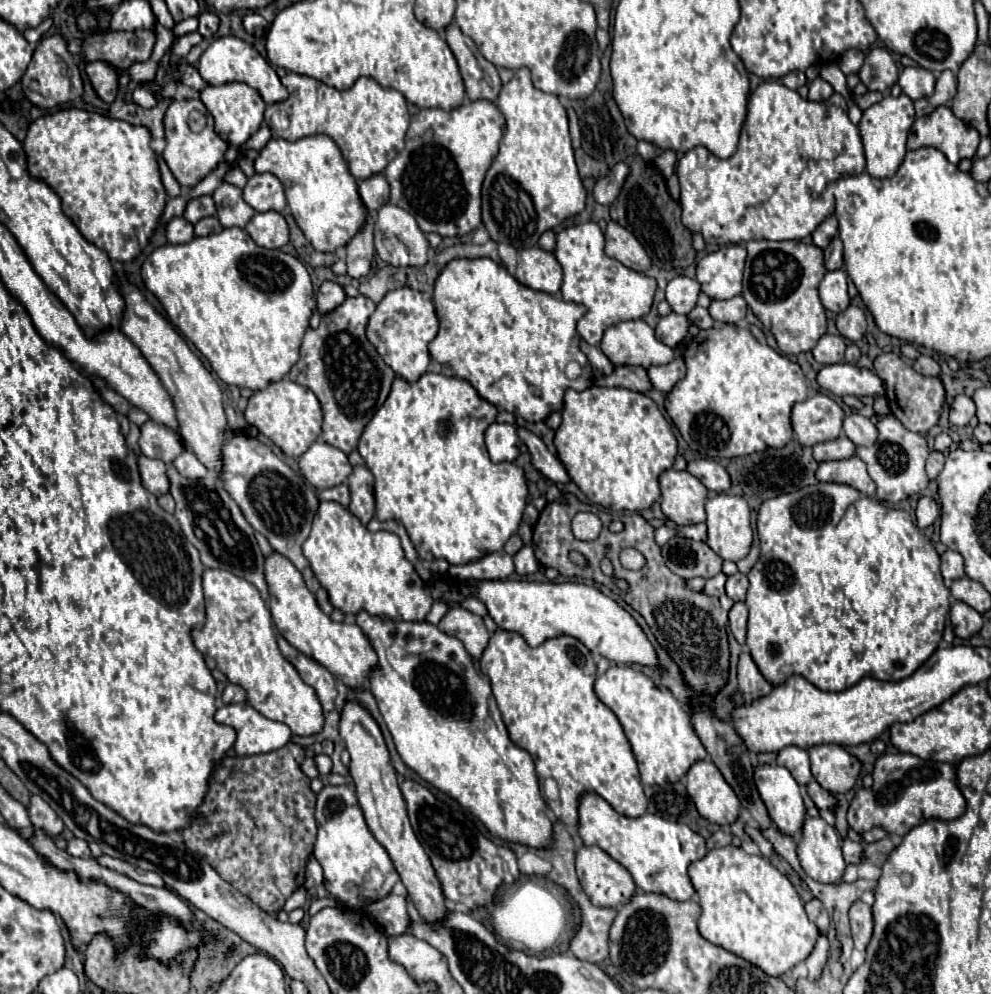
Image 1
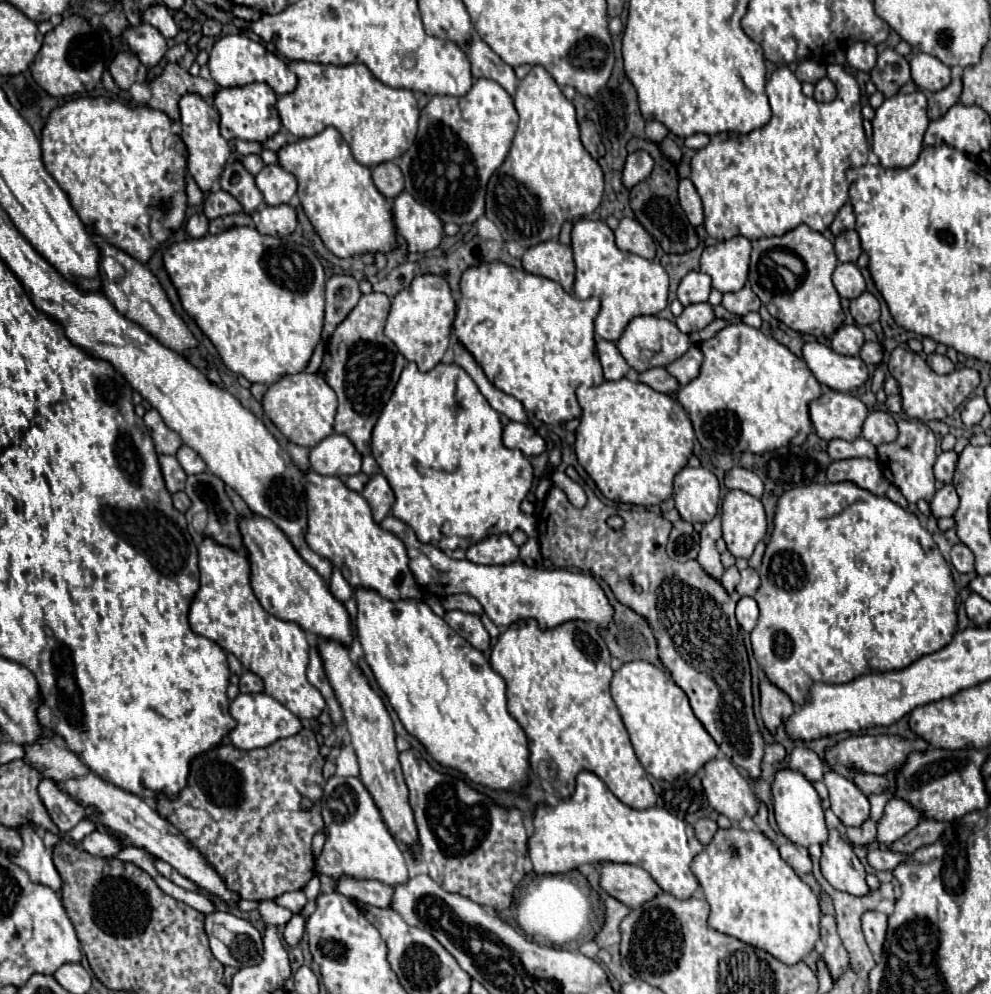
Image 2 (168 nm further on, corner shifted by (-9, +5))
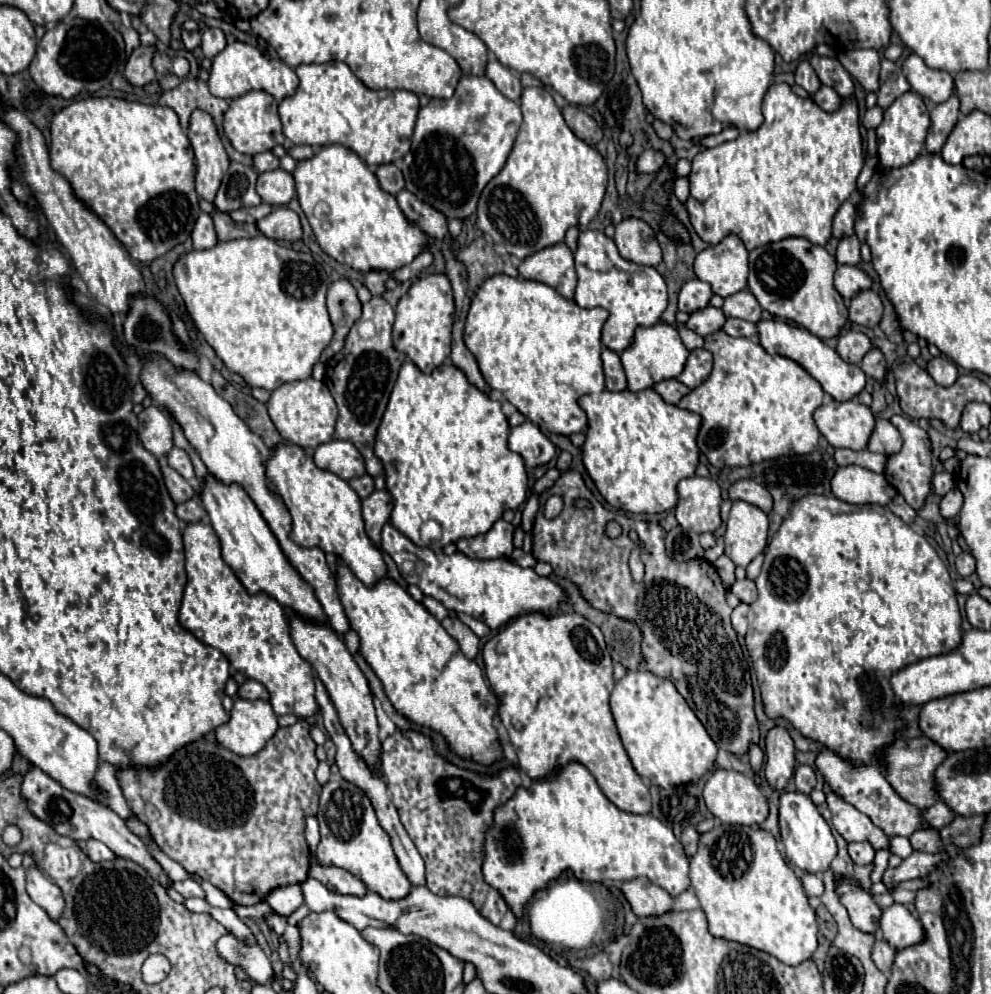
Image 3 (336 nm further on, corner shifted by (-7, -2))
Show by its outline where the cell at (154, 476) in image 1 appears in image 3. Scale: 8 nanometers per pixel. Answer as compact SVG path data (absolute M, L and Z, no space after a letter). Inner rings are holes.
M164 458L160 460L160 466L162 466L164 482L166 482L166 488L168 488L170 496L172 496L172 500L174 500L176 504L190 500L190 498L194 496L194 486L192 486L188 480L184 480L174 468L170 468Z

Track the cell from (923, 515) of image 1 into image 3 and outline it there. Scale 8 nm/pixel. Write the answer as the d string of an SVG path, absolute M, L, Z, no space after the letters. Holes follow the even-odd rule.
M954 488L946 496L942 496L942 500L940 500L940 516L942 518L946 518L946 520L954 518L960 512L960 508L962 508L962 494L958 488Z

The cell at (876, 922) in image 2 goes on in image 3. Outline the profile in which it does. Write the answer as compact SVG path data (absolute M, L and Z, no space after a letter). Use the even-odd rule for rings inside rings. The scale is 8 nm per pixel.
M884 938L876 940L874 946L872 946L872 960L874 960L874 964L876 964L884 974L888 974L888 968L892 966L892 956L894 956L894 952L896 952L896 950L894 950Z

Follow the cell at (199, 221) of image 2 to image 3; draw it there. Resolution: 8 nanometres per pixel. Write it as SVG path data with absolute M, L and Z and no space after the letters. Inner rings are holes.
M202 212L202 214L198 216L198 220L196 220L196 224L194 224L194 230L192 230L192 242L194 242L194 248L196 248L196 250L212 248L212 244L218 242L210 214L204 214L204 212Z

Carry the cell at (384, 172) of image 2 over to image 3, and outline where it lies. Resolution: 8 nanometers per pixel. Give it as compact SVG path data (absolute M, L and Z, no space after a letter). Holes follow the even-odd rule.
M382 164L378 166L376 170L376 178L378 178L378 184L384 192L396 196L402 188L404 188L404 178L402 178L402 172L400 168L396 168L394 164Z

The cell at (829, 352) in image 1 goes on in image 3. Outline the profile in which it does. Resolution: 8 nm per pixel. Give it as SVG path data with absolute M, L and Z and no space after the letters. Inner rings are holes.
M850 330L838 336L838 346L836 352L840 354L842 360L850 362L850 364L860 364L860 360L864 358L864 354L872 348L868 336L864 336L862 332Z

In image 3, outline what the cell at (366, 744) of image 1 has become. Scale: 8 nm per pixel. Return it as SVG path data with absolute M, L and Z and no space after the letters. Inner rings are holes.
M290 616L290 624L292 624L292 640L294 640L300 656L304 656L314 666L320 680L324 682L324 686L330 694L330 700L336 706L338 718L352 742L354 752L378 776L382 744L378 738L378 718L376 718L376 708L374 708L374 700L372 700L372 692L370 692L366 676L362 674L362 670L358 668L358 664L354 662L350 652L346 650L342 638L328 624L306 622L306 620L300 620L298 616Z

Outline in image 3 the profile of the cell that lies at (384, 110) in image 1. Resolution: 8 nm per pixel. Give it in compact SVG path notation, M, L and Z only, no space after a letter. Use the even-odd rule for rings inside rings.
M326 62L326 64L300 64L294 68L300 78L300 86L294 96L288 96L280 102L280 120L284 126L284 136L292 144L308 144L314 148L326 144L342 144L354 150L368 166L380 166L400 160L410 150L410 138L420 110L418 96L408 90L370 90L362 84L360 78L344 62Z

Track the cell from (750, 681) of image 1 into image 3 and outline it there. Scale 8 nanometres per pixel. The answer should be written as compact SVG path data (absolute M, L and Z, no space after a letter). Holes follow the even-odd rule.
M774 726L766 734L766 780L772 788L780 792L786 788L786 782L794 774L794 742L786 728Z

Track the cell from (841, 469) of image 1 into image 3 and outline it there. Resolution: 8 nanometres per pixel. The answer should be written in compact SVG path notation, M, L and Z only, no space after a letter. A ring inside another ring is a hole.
M862 466L838 468L830 486L836 498L850 504L886 506L896 496L896 490L886 482L882 474L876 474Z

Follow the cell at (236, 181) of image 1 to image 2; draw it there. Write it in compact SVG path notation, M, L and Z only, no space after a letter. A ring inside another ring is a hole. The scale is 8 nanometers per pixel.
M246 155L246 157L242 159L242 163L244 163L244 167L246 167L252 175L256 175L256 173L264 167L264 161L262 161L260 155Z

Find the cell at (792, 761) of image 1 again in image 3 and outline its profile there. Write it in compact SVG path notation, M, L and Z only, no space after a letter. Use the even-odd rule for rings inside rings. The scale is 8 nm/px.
M802 764L796 768L794 772L794 784L796 784L796 790L798 792L804 792L804 794L810 794L816 786L816 770L808 764Z

